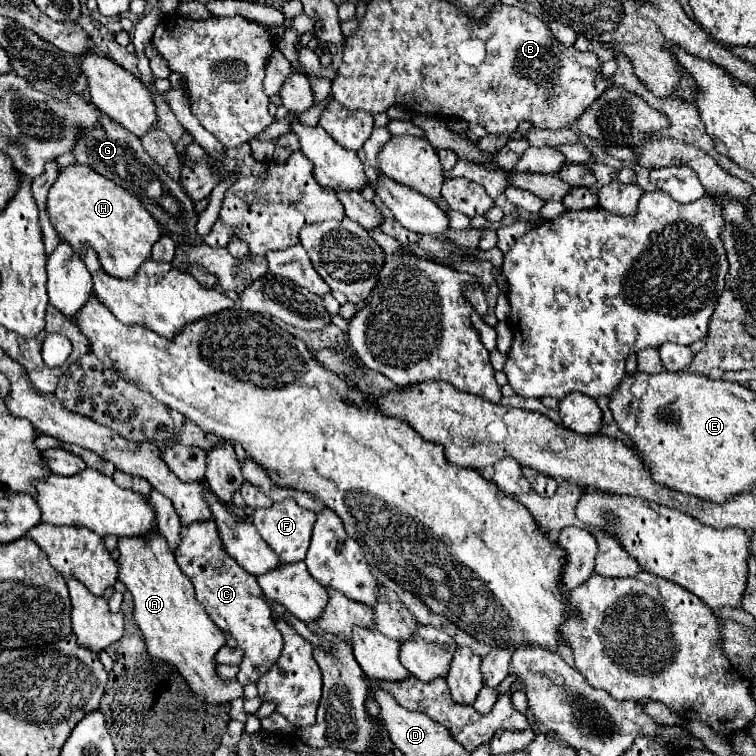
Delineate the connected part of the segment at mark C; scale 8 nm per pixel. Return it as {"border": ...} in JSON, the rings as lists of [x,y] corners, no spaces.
{"border":[[[212,520],[184,526],[180,536],[182,540],[176,552],[180,570],[192,580],[196,598],[204,604],[214,624],[224,632],[230,632],[230,636],[236,638],[238,648],[244,652],[236,680],[242,686],[258,682],[258,678],[274,666],[284,646],[282,634],[272,620],[272,610],[262,594],[262,588],[258,586],[256,578],[250,576],[242,566],[238,566],[238,562],[224,550],[216,524]]]}

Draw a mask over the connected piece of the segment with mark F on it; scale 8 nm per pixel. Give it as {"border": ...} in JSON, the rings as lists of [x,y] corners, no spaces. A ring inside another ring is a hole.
{"border":[[[294,500],[276,502],[274,506],[270,506],[266,510],[254,510],[252,512],[252,522],[256,524],[258,534],[280,556],[280,560],[284,564],[288,564],[288,562],[300,562],[300,560],[306,558],[306,552],[308,552],[308,546],[310,546],[310,534],[312,534],[314,520],[316,520],[316,514],[310,512],[310,510],[300,508]]]}

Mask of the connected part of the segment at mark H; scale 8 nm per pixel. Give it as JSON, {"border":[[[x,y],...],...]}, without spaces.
{"border":[[[82,164],[60,168],[58,180],[52,184],[48,192],[46,210],[54,230],[60,236],[60,242],[70,244],[78,252],[84,248],[92,248],[98,254],[102,270],[114,278],[134,278],[136,268],[150,258],[150,250],[154,242],[162,236],[158,222],[152,218],[152,214],[142,206],[142,202],[136,196],[132,196],[128,190],[116,186],[112,180],[106,180],[104,176]]]}

